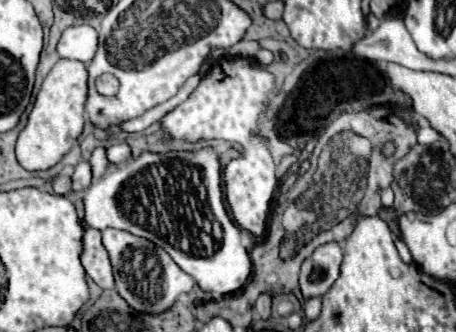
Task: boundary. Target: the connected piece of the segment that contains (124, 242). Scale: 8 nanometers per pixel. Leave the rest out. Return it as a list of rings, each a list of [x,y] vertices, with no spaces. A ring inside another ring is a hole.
[[[104,229],[102,231],[102,245],[110,255],[110,263],[114,267],[116,291],[126,299],[126,303],[144,313],[162,313],[174,305],[180,293],[188,293],[194,287],[194,279],[184,273],[172,257],[152,241],[144,237],[136,237],[128,231],[118,229]]]

